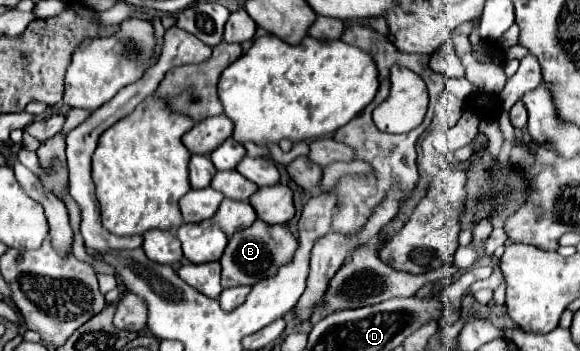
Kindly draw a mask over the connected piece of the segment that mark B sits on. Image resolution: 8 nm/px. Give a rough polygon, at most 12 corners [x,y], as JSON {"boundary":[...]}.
{"boundary":[[255,220],[229,238],[221,286],[257,284],[293,260],[287,224]]}

